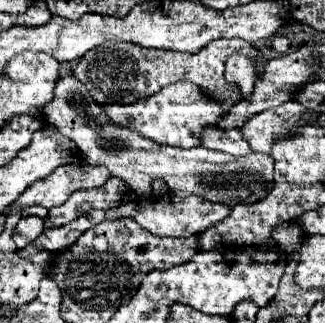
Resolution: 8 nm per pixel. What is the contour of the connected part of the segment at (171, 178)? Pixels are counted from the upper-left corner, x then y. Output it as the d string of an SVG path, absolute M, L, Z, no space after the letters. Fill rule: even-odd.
M75 76L59 78L53 100L43 108L49 124L53 124L63 136L71 138L85 162L91 166L105 166L111 176L125 180L131 190L145 198L151 194L155 178L163 178L171 192L177 196L199 194L211 202L227 204L253 204L263 200L273 186L273 158L269 154L251 152L243 158L233 158L225 152L213 152L203 146L181 150L171 146L159 146L137 132L123 130L107 120L97 102L85 92L85 86Z

